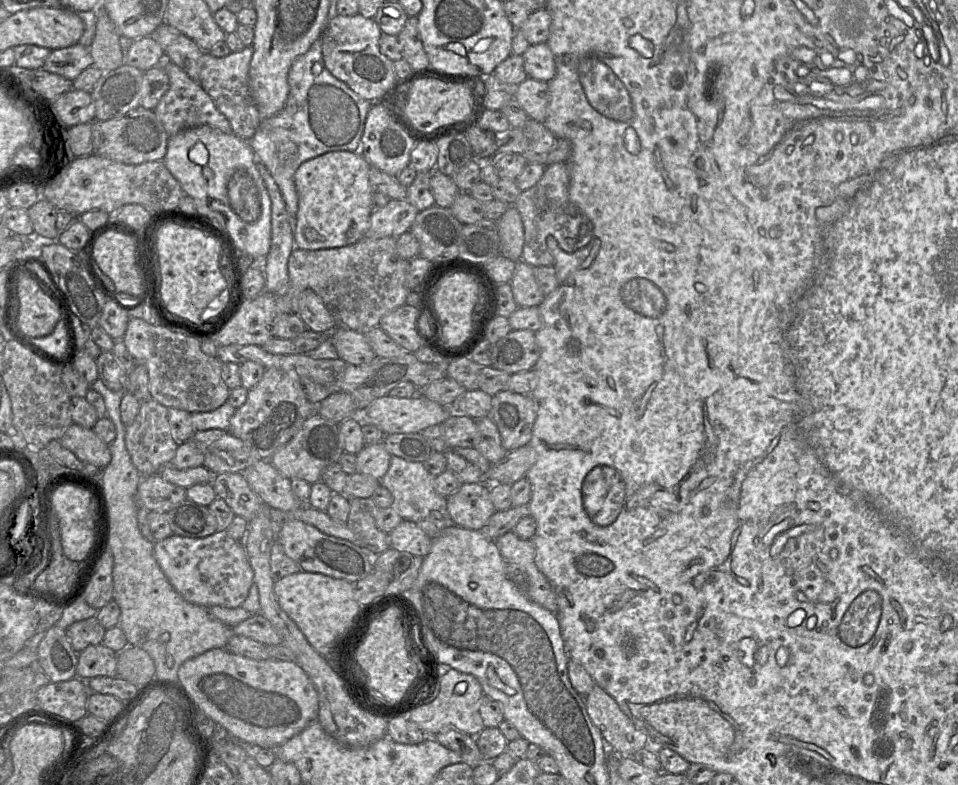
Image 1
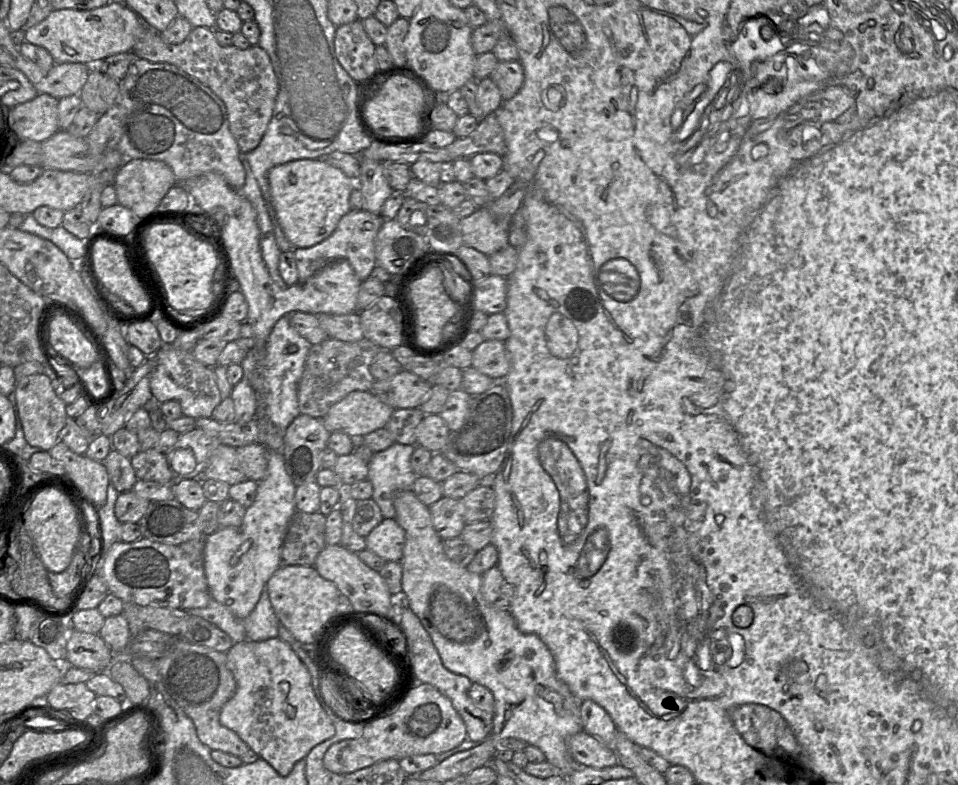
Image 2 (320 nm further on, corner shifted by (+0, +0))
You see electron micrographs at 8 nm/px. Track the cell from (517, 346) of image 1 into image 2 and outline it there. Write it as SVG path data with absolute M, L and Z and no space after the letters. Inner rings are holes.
M484 340L472 351L472 367L493 379L505 379L510 358L504 341Z

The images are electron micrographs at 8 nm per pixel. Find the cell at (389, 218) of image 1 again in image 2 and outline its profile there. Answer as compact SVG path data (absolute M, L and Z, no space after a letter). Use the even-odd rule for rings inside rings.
M350 210L339 221L334 232L320 243L293 250L298 269L298 282L305 282L328 264L347 260L361 281L366 280L376 266L375 239L384 222L381 214L367 210Z

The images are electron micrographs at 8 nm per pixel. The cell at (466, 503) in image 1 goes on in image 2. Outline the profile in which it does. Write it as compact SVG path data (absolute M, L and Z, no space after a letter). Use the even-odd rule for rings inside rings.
M442 497L429 506L432 524L443 540L459 537L466 522L461 499Z

